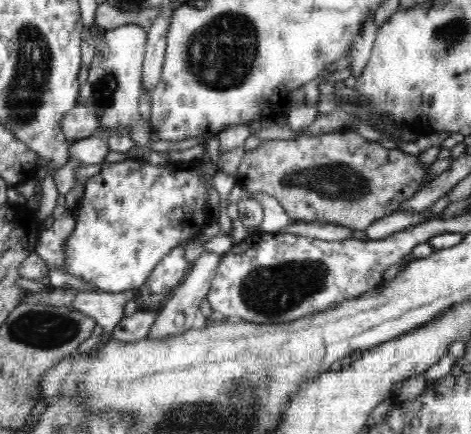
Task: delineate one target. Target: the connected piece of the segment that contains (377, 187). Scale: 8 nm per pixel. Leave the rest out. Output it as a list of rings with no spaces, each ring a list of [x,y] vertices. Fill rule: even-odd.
[[[346,130],[343,132],[328,132],[316,136],[302,135],[301,137],[288,140],[263,140],[255,149],[245,151],[238,167],[236,182],[250,193],[264,193],[273,196],[283,206],[283,209],[286,210],[288,216],[290,216],[290,220],[294,222],[336,224],[354,231],[364,231],[368,226],[371,226],[380,219],[395,213],[405,201],[408,201],[408,198],[415,196],[420,191],[420,188],[424,189],[426,187],[426,182],[428,182],[428,166],[422,166],[417,156],[406,153],[400,148],[388,149],[380,145],[380,143],[367,141],[355,130]]]

